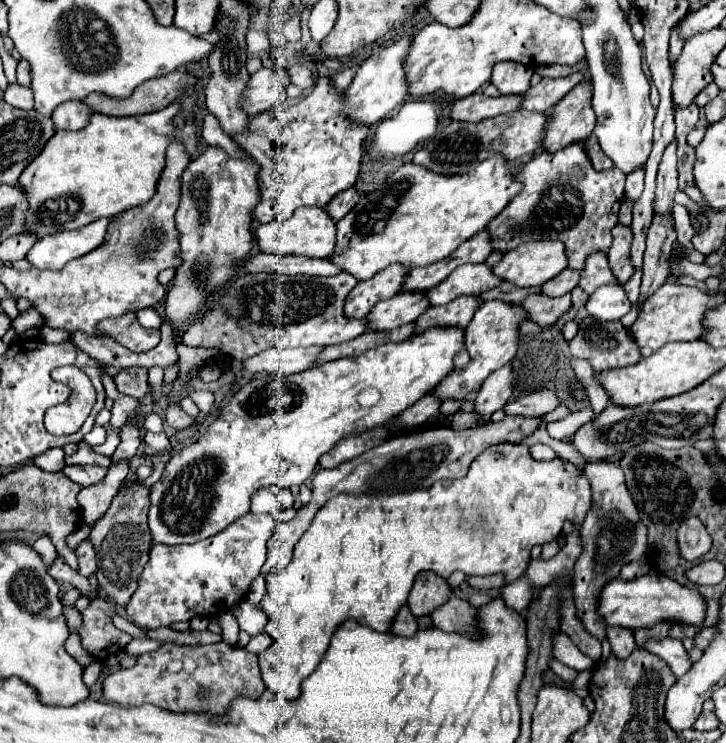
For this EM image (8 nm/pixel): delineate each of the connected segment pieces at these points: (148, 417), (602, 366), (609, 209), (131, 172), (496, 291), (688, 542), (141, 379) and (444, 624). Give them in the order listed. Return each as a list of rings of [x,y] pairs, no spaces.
[[[146,413],[144,415],[144,425],[146,425],[148,431],[154,431],[154,433],[162,433],[164,431],[162,429],[162,419],[156,413]]]
[[[586,317],[578,325],[580,325],[580,331],[570,341],[570,355],[586,359],[594,371],[600,373],[600,371],[610,371],[610,369],[618,369],[618,367],[628,367],[628,365],[636,365],[642,359],[642,353],[636,345],[634,337],[628,333],[628,329],[622,327],[620,321],[600,323],[592,317]]]
[[[576,141],[556,153],[542,151],[540,155],[532,157],[520,173],[516,173],[516,181],[524,185],[520,195],[516,195],[512,203],[508,203],[508,207],[504,207],[504,211],[486,227],[492,239],[496,239],[494,251],[510,251],[532,239],[560,239],[566,243],[570,269],[584,269],[588,255],[596,251],[608,253],[610,249],[610,231],[618,223],[618,209],[624,201],[624,177],[626,175],[622,171],[596,171],[584,149],[584,141]]]
[[[174,101],[166,109],[136,117],[108,117],[98,113],[92,115],[90,123],[80,131],[56,131],[54,137],[44,145],[44,151],[24,169],[24,175],[20,177],[20,185],[26,189],[30,203],[24,233],[36,233],[38,237],[44,237],[66,229],[80,229],[100,217],[114,217],[136,205],[148,203],[156,195],[156,185],[166,167],[166,147],[172,141],[178,141],[186,147],[186,153],[190,157],[196,157],[198,151],[200,139],[194,115],[186,119],[184,127],[172,125],[172,119],[176,115],[180,115],[178,101]]]
[[[500,283],[500,287],[494,287],[492,291],[486,291],[484,295],[480,295],[480,299],[490,301],[490,299],[502,299],[506,303],[520,303],[520,299],[524,299],[530,293],[538,293],[538,287],[530,287],[530,289],[520,289],[512,283]]]
[[[686,519],[678,529],[680,555],[688,561],[702,557],[710,549],[710,539],[706,529],[698,519]]]
[[[134,367],[134,369],[122,369],[116,377],[114,377],[116,389],[122,395],[134,397],[134,399],[142,399],[148,393],[148,371],[144,367]]]
[[[450,597],[448,603],[440,605],[436,611],[432,611],[430,619],[434,627],[442,631],[472,631],[476,609],[458,597]]]

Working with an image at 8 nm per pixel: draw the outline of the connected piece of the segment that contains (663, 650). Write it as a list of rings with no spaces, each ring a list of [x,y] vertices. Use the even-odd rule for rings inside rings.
[[[668,637],[664,641],[652,641],[652,643],[648,643],[648,651],[654,653],[654,655],[658,655],[658,657],[662,657],[676,677],[686,675],[692,669],[690,655],[684,649],[684,645],[682,645],[680,639],[670,639]]]

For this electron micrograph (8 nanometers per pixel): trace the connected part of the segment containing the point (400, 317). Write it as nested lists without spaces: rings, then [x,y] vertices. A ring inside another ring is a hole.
[[[404,291],[376,303],[368,315],[368,329],[392,331],[404,323],[416,321],[430,307],[424,291]]]

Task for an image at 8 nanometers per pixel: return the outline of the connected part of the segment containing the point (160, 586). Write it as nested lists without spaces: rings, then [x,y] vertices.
[[[248,513],[236,523],[230,523],[220,535],[212,539],[192,543],[192,545],[154,545],[150,551],[150,559],[140,573],[138,589],[126,605],[126,613],[134,625],[142,629],[160,629],[170,627],[176,621],[190,621],[196,615],[216,617],[222,611],[230,611],[236,601],[246,597],[250,591],[250,583],[258,577],[264,561],[266,561],[266,541],[272,537],[276,521],[270,515]]]

